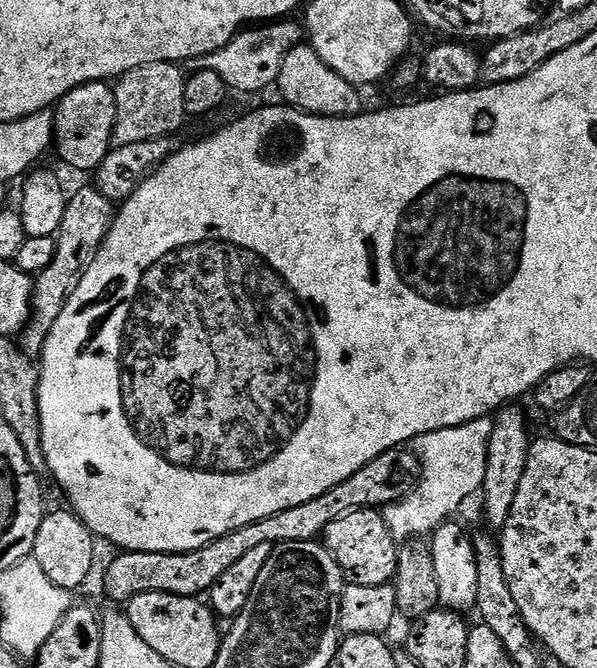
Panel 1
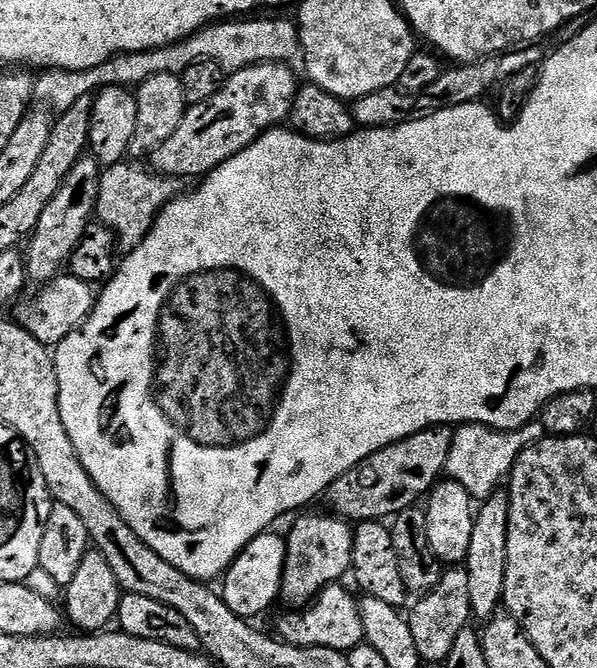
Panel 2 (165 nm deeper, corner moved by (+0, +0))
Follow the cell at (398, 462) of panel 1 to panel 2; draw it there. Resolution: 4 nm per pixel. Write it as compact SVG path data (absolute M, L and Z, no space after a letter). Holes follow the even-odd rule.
M448 426L427 428L370 454L370 458L355 464L328 487L329 509L349 522L384 522L419 505L445 475L452 434L453 429Z

